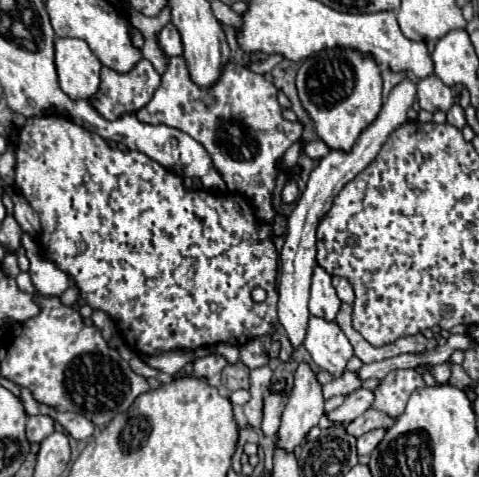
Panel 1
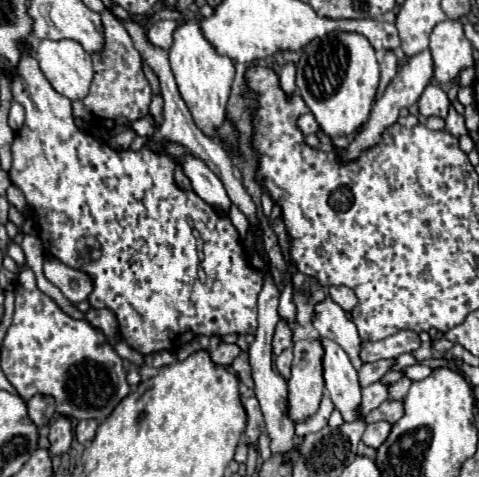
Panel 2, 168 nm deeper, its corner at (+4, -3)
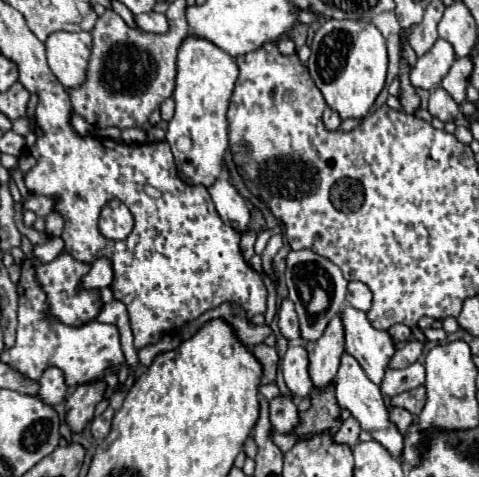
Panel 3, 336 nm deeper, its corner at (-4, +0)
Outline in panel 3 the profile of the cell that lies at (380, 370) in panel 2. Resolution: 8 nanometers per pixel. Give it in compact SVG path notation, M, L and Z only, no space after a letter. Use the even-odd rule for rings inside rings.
M412 339L412 341L406 341L406 343L404 343L404 347L396 349L396 355L392 357L392 361L390 361L390 367L392 367L392 369L404 369L404 367L408 367L410 363L418 361L418 357L422 355L422 349L424 349L424 345L426 345L426 343L422 343L422 341L416 341L416 339Z

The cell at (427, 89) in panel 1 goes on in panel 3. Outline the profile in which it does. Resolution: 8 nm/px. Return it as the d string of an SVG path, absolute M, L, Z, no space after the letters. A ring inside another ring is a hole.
M438 87L432 95L430 95L430 101L428 101L428 111L438 117L440 121L454 121L458 115L460 115L460 107L456 105L456 101L442 89Z

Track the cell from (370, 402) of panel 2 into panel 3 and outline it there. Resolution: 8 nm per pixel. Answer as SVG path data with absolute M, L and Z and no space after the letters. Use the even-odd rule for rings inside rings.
M412 363L406 369L388 369L380 391L388 397L394 397L402 391L410 391L420 385L424 385L424 365Z

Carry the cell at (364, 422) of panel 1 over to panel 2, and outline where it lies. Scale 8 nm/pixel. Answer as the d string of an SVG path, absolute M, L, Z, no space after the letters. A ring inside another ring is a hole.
M382 402L376 410L372 410L368 416L364 416L364 422L366 424L374 424L374 422L390 422L394 424L396 420L400 420L400 416L404 414L404 408L402 408L402 402Z

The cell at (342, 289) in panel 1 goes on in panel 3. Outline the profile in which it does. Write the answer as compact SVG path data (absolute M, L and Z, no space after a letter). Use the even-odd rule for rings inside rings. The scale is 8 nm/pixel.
M350 281L346 301L360 311L368 311L370 305L372 305L372 291L360 281Z

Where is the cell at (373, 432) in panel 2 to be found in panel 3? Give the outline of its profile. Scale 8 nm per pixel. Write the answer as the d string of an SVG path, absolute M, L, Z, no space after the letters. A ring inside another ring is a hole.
M390 409L390 419L398 425L398 429L400 429L400 433L406 433L408 429L410 429L410 425L412 425L412 421L414 421L414 415L412 413L408 413L406 409Z

